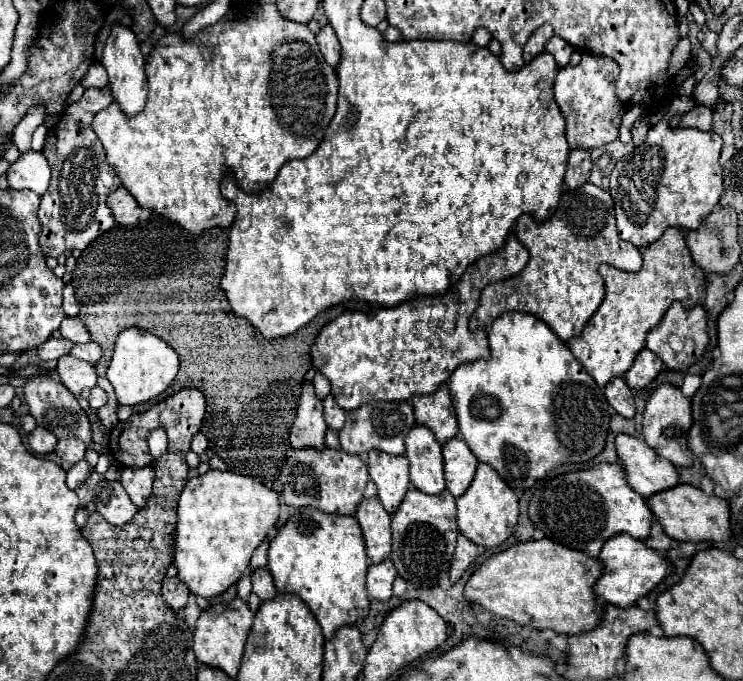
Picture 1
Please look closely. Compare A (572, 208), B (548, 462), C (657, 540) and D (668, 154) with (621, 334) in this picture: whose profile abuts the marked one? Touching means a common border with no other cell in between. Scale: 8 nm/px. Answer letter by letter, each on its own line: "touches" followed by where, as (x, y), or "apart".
A: touches (605, 288)
B: touches (583, 366)
C: apart
D: touches (662, 235)

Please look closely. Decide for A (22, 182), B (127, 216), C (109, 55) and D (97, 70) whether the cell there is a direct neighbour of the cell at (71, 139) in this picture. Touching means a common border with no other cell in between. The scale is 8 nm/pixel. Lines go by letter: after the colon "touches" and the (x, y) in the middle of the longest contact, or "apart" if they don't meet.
A: touches (50, 171)
B: touches (108, 206)
C: touches (111, 93)
D: touches (96, 88)

